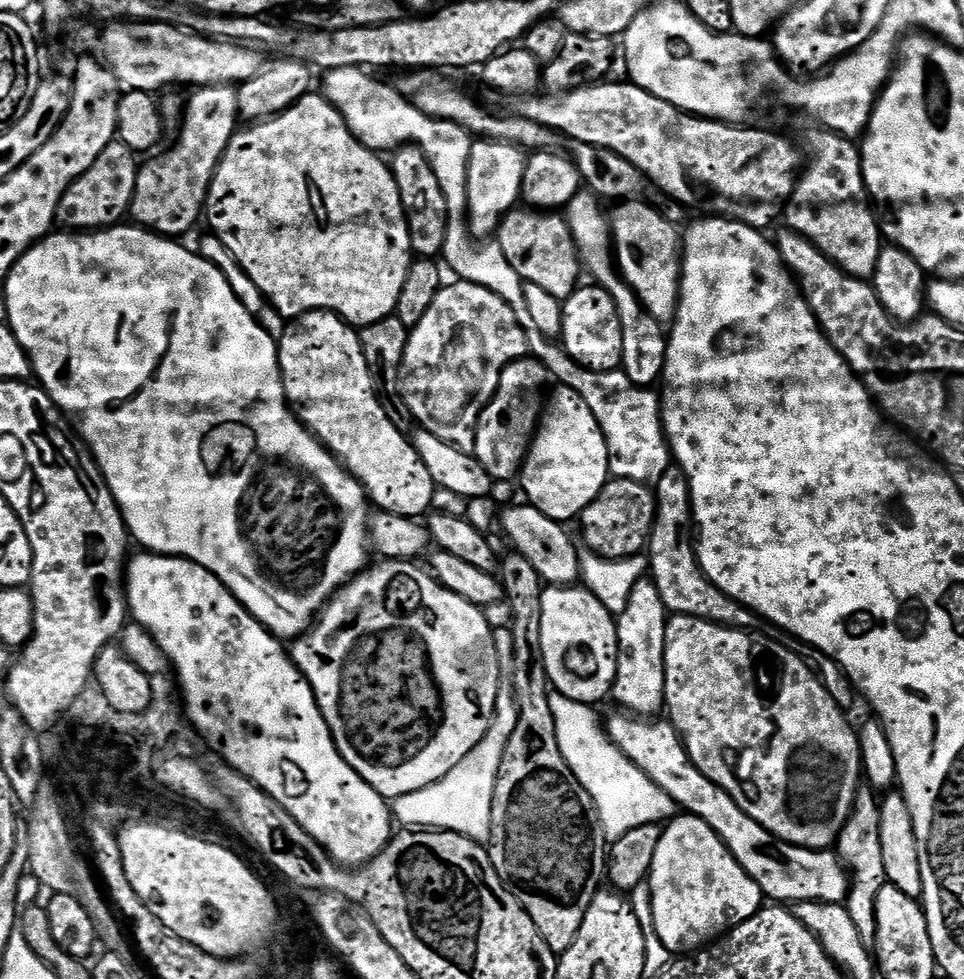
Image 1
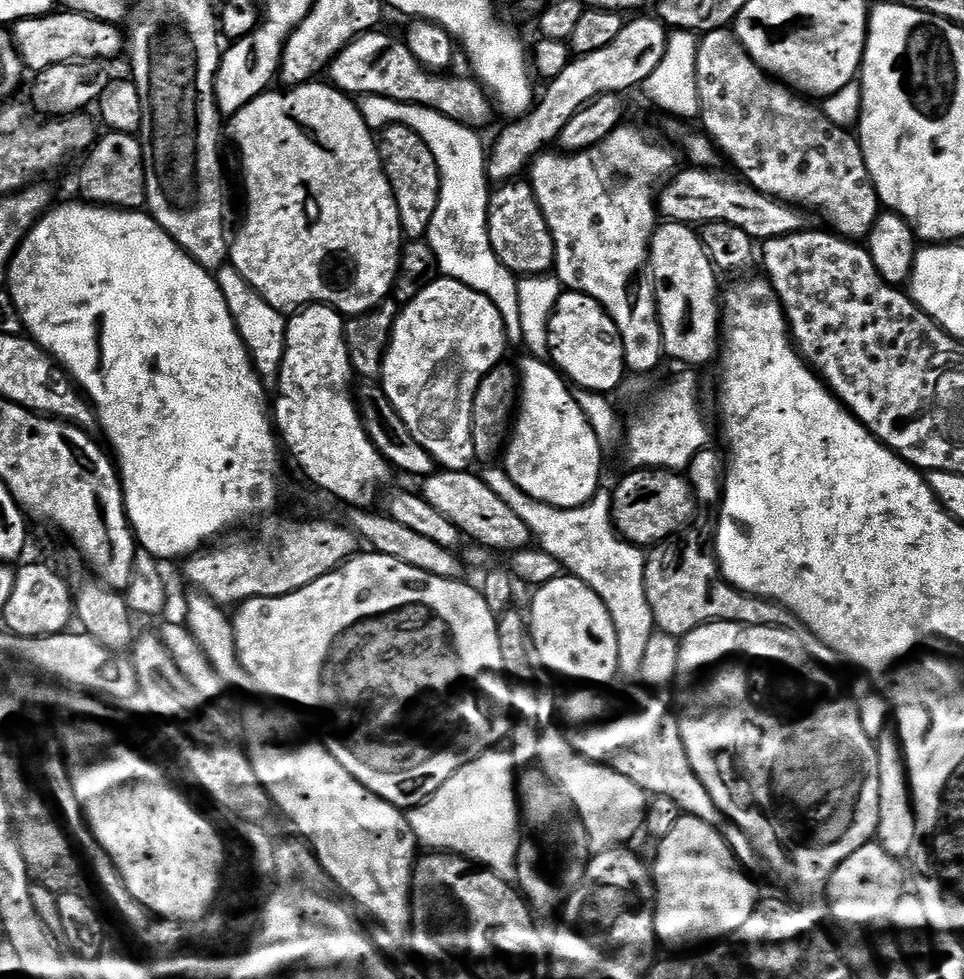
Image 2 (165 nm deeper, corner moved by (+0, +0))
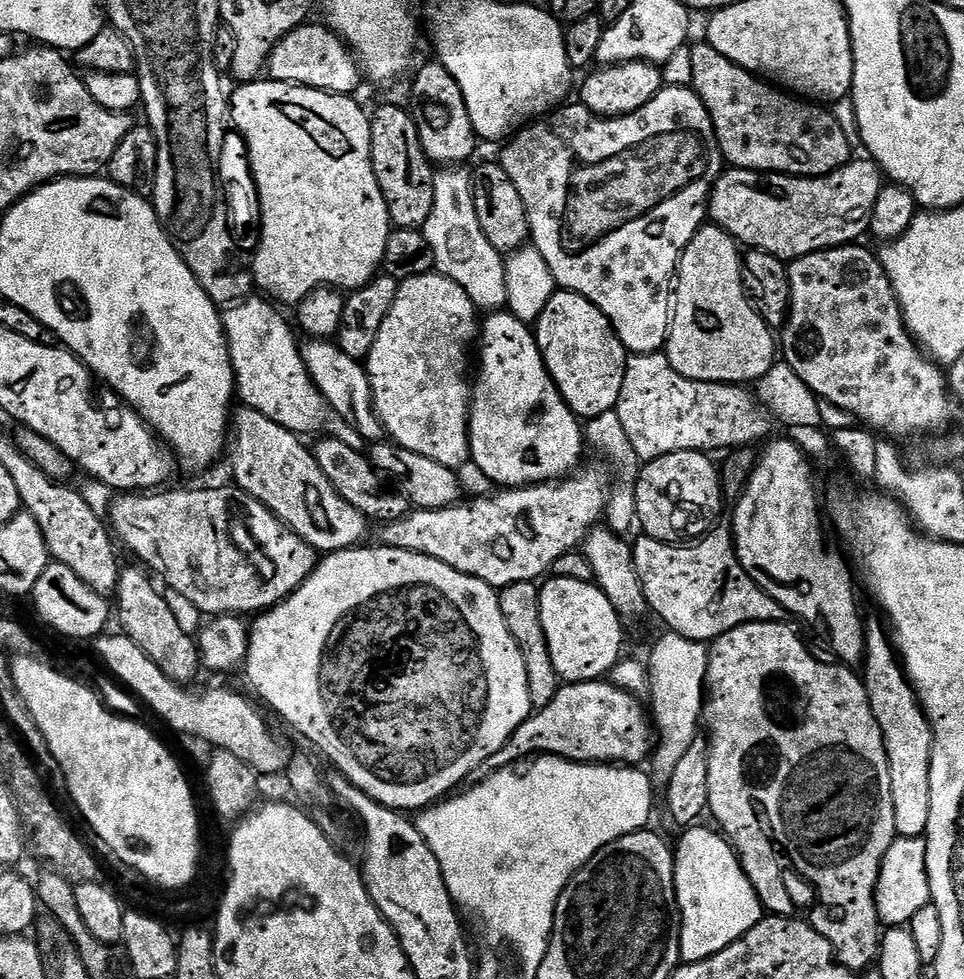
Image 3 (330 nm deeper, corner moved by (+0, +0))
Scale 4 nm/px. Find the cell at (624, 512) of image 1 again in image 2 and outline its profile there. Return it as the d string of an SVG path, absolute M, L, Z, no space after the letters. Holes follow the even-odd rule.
M637 468L627 473L612 493L612 524L617 532L637 546L655 546L661 540L675 537L679 528L692 520L698 501L692 485L679 472L665 468Z

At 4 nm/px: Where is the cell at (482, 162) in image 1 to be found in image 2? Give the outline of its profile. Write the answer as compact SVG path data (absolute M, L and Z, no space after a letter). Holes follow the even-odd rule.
M640 14L625 23L622 34L618 34L610 46L569 59L566 70L547 81L548 89L533 103L531 112L505 123L508 125L490 144L487 153L489 181L517 179L541 152L559 141L566 122L570 122L570 118L574 118L574 114L578 114L591 100L609 94L625 94L631 88L643 86L646 78L658 70L658 62L662 62L662 54L666 54L669 35L669 29L655 15Z

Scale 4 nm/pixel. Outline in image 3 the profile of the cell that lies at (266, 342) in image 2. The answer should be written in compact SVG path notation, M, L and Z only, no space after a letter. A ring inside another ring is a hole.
M251 296L221 313L235 372L237 397L242 398L241 403L245 407L258 410L296 435L323 434L329 439L345 443L350 450L365 453L368 441L329 406L313 385L305 369L300 344L297 344L287 320L274 307L271 301L263 297Z

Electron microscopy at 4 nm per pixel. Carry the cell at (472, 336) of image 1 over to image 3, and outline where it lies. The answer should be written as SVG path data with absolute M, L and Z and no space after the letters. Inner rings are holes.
M433 270L422 274L418 278L400 281L398 298L394 298L394 306L390 306L390 314L386 314L386 322L382 322L382 330L378 330L378 338L374 338L374 346L370 350L366 361L368 381L372 387L372 401L376 407L376 416L380 420L380 427L385 433L388 432L395 443L400 444L406 450L414 450L414 454L422 454L422 458L434 458L434 462L442 462L442 466L459 470L471 457L470 442L468 441L468 414L472 390L470 387L470 372L468 376L468 351L473 348L478 340L478 309L470 295L456 281L441 275Z

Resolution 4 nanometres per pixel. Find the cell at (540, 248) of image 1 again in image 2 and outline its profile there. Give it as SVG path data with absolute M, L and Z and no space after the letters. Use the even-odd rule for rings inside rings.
M517 178L501 183L497 188L491 193L488 206L490 246L517 277L551 273L556 262L556 251L531 183L527 179Z

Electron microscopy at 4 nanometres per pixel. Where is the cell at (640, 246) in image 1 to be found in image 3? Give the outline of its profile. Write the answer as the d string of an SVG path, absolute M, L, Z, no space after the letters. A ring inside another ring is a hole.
M711 222L705 223L703 228L699 228L694 234L694 238L688 243L686 246L686 250L680 255L680 267L676 269L676 279L674 281L674 311L672 313L672 323L668 329L668 343L666 345L666 353L673 364L675 370L678 370L678 373L685 375L688 379L696 379L701 380L702 382L710 382L710 383L722 383L722 384L732 384L732 385L743 385L748 386L751 385L753 382L757 382L758 380L762 379L763 376L771 370L772 365L775 364L778 360L778 340L776 340L772 335L774 335L773 329L768 326L768 324L760 317L759 313L756 310L753 301L750 299L750 292L748 296L748 292L744 289L744 282L746 283L746 273L745 268L742 263L742 248L741 245L733 238L726 230L722 230L716 224Z

